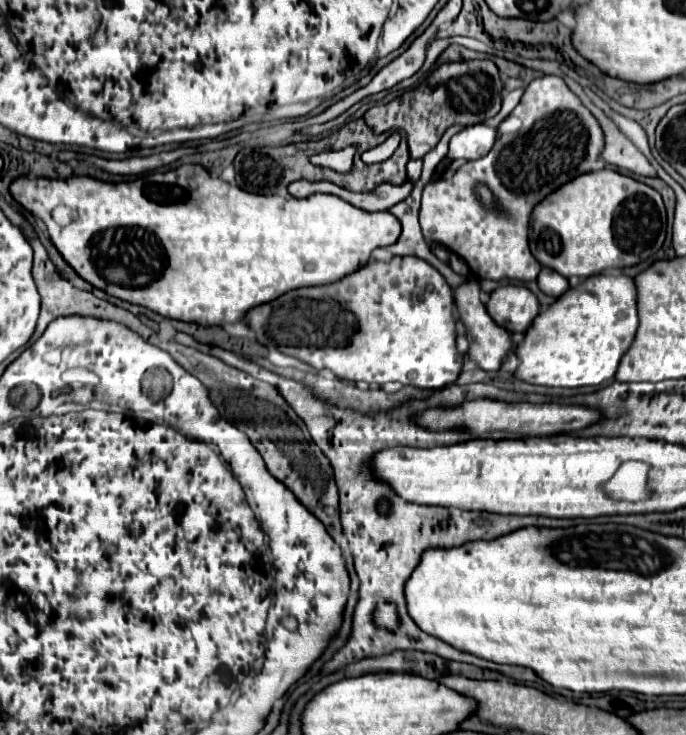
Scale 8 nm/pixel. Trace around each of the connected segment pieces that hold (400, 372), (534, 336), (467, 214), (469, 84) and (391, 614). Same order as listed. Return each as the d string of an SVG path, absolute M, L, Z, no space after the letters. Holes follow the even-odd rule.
M392 258L386 262L370 262L348 278L314 288L298 288L286 292L274 302L262 304L248 312L248 326L256 332L260 344L276 344L288 356L294 356L318 370L328 368L338 378L384 386L386 382L412 384L424 390L440 390L454 384L462 372L464 358L456 348L454 292L444 276L420 258Z
M598 274L582 280L576 288L570 288L568 294L562 294L546 312L536 316L536 322L528 328L524 340L516 346L516 354L522 364L516 370L516 376L528 384L540 386L600 386L616 376L622 356L632 346L632 340L638 330L638 290L632 276L624 274Z
M540 76L528 84L520 104L512 112L514 118L520 118L520 130L516 132L498 132L496 146L490 154L478 160L454 160L446 166L440 180L430 180L422 192L422 208L420 208L420 226L422 234L428 242L440 242L450 252L462 256L472 274L480 280L536 280L540 272L540 264L532 258L528 246L528 222L536 204L540 204L550 192L558 190L566 182L574 180L580 174L592 170L592 164L602 156L604 150L604 132L598 120L590 114L588 108L580 102L580 98L564 84L560 76ZM484 182L490 186L494 196L498 198L500 210L492 212L478 204L474 196L474 184Z
M492 60L448 62L430 72L430 76L420 86L408 90L390 104L370 108L364 114L364 120L368 120L368 126L378 134L382 132L382 128L404 128L410 156L422 158L438 144L446 128L454 124L472 126L496 116L500 112L500 92L502 80Z
M380 604L380 610L376 610L376 624L396 628L396 610L388 604Z

